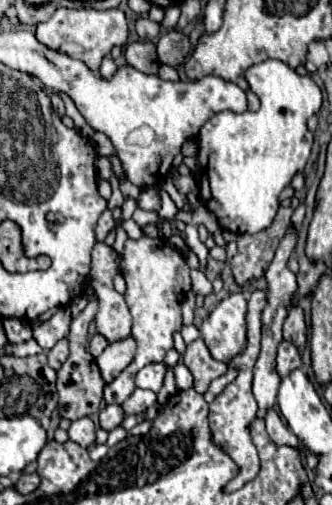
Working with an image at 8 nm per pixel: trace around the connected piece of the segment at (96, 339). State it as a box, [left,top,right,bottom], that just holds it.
[90,334,108,358]

